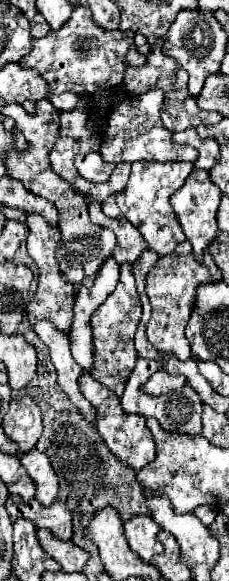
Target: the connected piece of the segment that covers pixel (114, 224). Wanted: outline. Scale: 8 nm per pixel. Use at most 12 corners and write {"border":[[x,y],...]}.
{"border":[[90,203],[94,223],[116,233],[116,263],[132,263],[148,243],[124,215],[106,217]]}

